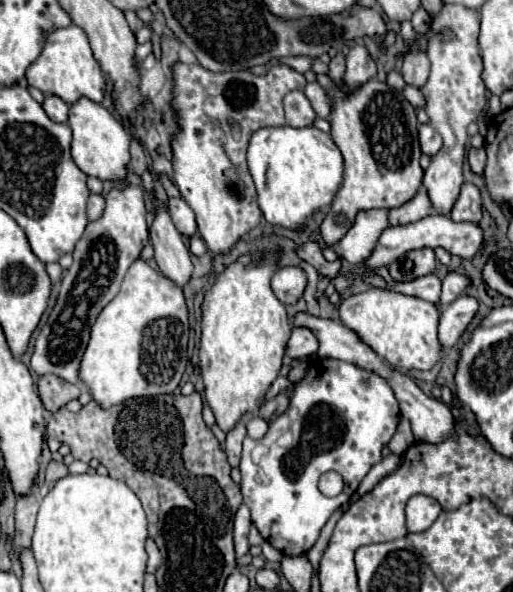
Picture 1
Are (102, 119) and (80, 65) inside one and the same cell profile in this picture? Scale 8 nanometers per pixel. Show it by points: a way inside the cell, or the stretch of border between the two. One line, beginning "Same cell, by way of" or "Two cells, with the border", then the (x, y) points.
Two cells, with the border (69, 105), (77, 102), (83, 96), (93, 100), (93, 102), (103, 103)

